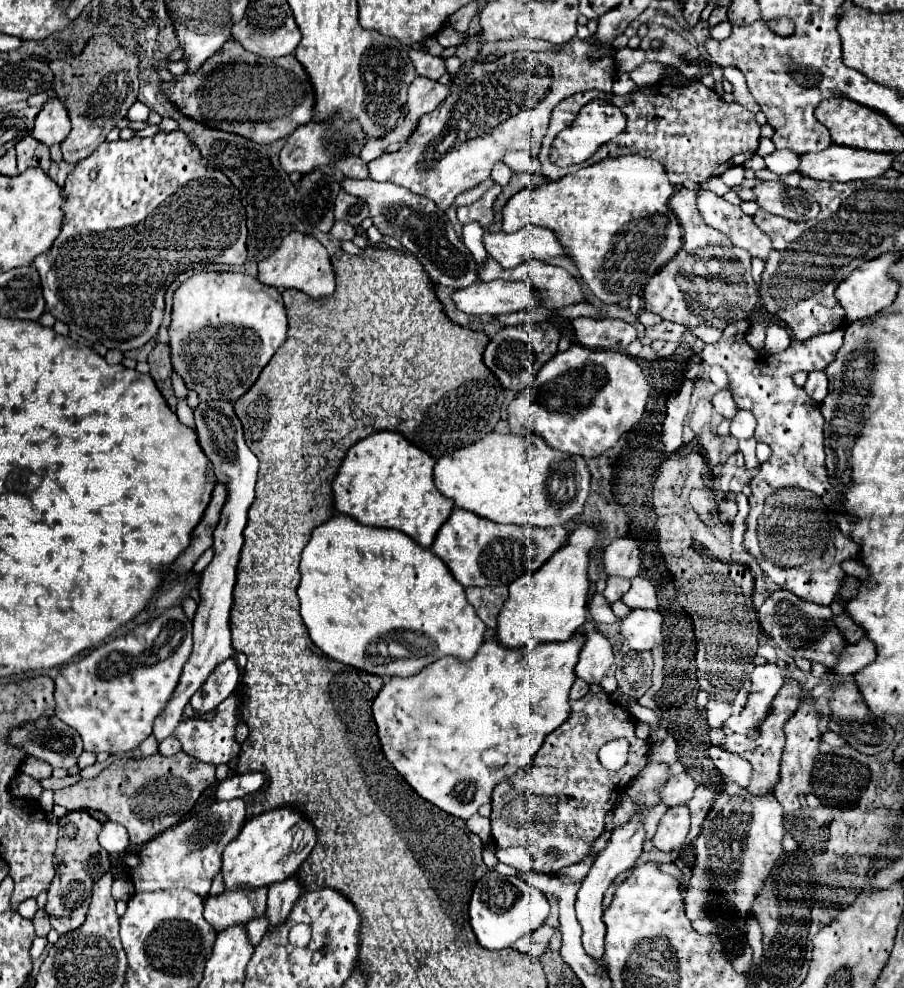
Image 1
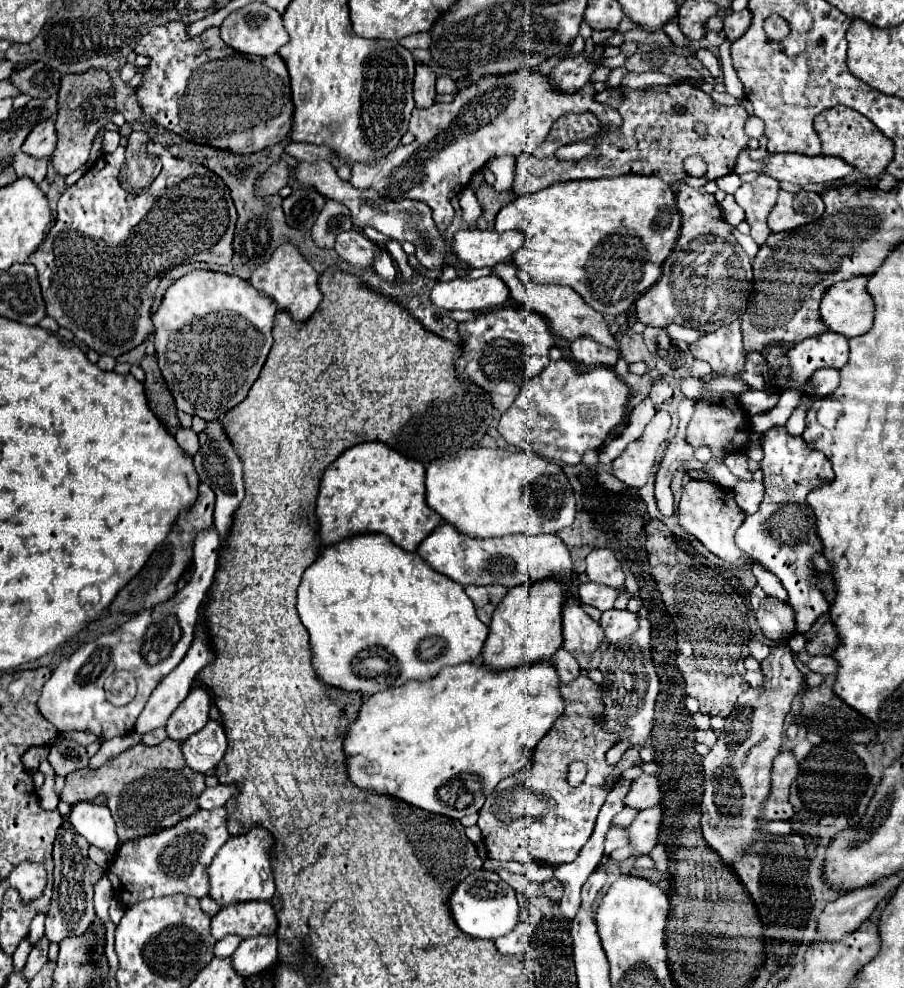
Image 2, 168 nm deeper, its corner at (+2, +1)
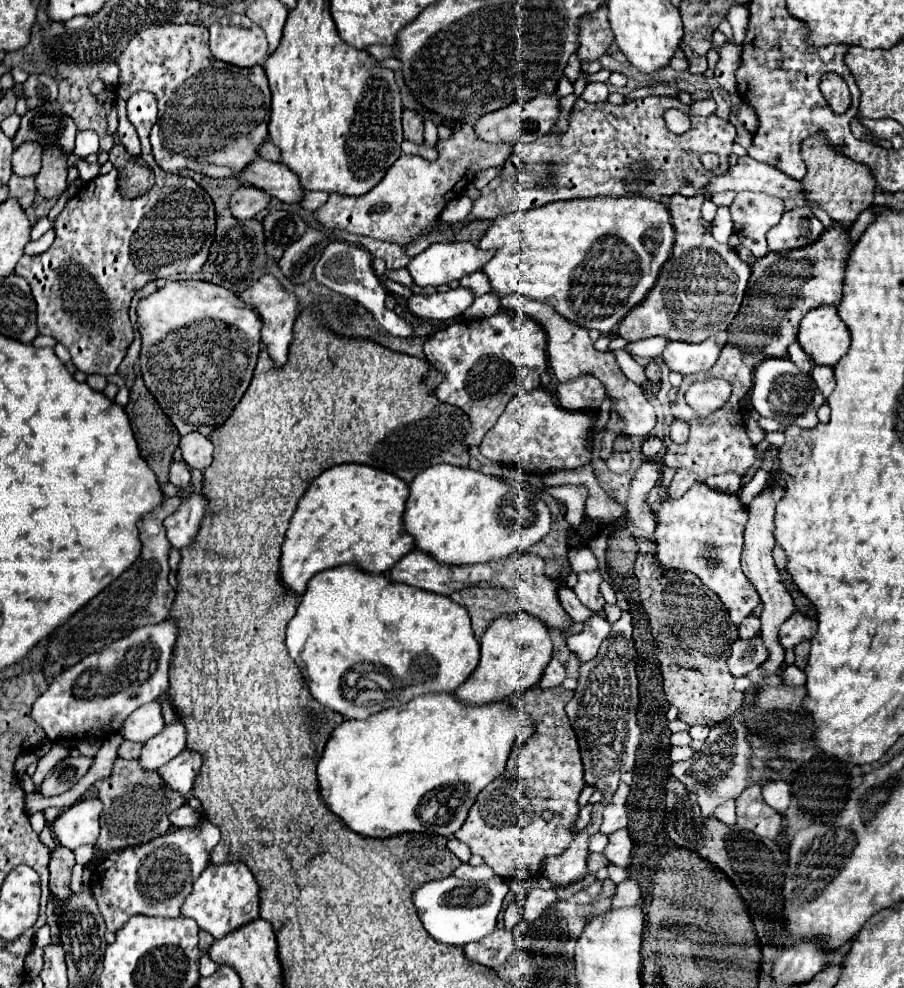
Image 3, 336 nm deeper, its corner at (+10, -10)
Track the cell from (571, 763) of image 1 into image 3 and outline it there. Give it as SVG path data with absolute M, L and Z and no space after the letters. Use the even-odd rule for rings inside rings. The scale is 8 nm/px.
M534 686L534 688L518 694L512 700L512 706L516 710L530 716L536 730L524 744L514 746L504 774L498 776L496 780L492 780L480 792L480 796L476 798L476 802L472 804L470 812L468 812L466 822L454 834L456 840L464 842L472 854L482 856L484 864L488 864L498 876L514 878L514 880L530 880L540 872L542 862L548 856L556 856L572 842L574 834L570 832L570 826L574 824L574 820L578 816L576 800L584 788L584 778L582 778L582 760L580 760L578 742L576 742L572 726L568 724L568 716L564 712L564 706L570 698L572 698L572 690L564 690L562 686L554 686L554 688ZM544 810L552 812L550 820L542 818Z

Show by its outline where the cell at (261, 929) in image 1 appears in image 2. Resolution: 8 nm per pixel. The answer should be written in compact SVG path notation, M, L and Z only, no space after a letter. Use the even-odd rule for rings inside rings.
M228 935L228 937L224 937L222 941L218 941L218 943L216 943L214 953L216 953L218 957L230 957L230 955L234 953L234 949L240 945L240 941L242 941L242 937Z

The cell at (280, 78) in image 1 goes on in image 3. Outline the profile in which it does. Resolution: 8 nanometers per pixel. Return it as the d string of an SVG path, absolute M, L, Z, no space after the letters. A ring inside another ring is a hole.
M166 24L152 26L140 34L136 34L126 50L116 58L120 66L120 80L116 86L116 108L118 108L118 140L124 144L130 156L138 156L138 134L130 120L126 118L126 100L132 92L148 90L158 100L158 122L152 126L150 142L156 164L172 174L188 168L200 172L210 178L226 178L238 176L240 170L248 162L256 158L256 148L268 136L268 120L270 120L270 88L268 78L262 66L238 68L224 62L218 62L208 48L208 30L204 26L192 24Z

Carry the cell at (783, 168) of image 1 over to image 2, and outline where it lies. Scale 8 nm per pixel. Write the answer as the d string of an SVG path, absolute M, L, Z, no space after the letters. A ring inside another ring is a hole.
M746 150L738 156L734 172L738 175L742 175L751 171L756 171L756 173L760 173L760 171L764 169L764 165L766 165L766 159L758 159L758 161L752 161L752 159L749 158L748 151Z

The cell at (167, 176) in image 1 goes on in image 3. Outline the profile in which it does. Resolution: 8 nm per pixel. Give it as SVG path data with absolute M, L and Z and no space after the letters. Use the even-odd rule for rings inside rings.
M136 92L128 98L128 120L133 124L138 133L141 143L141 155L140 157L154 172L156 176L156 184L152 186L152 190L148 190L146 194L138 196L136 200L126 200L120 192L118 192L118 172L108 172L104 176L98 176L90 182L86 182L86 186L74 196L74 200L68 200L66 208L60 212L60 216L56 218L54 222L54 232L56 232L56 240L52 242L52 246L44 252L44 254L38 254L38 256L22 256L14 268L14 272L22 278L28 280L30 288L32 288L32 296L36 300L36 316L38 316L38 332L40 334L46 334L46 336L52 336L56 338L56 342L64 344L68 350L70 350L70 356L72 356L72 364L76 366L76 370L84 372L84 374L100 374L100 376L112 376L116 374L120 362L124 360L126 356L126 350L128 346L132 344L134 340L134 330L132 330L132 324L130 324L130 318L128 318L128 308L130 308L130 300L134 298L134 294L150 280L158 280L158 278L168 278L168 276L176 276L176 274L196 274L200 272L200 268L204 266L206 258L208 258L208 248L212 246L212 240L214 240L214 228L216 228L216 214L214 214L214 204L212 204L212 198L192 180L192 178L182 178L182 176L168 176L154 160L152 156L152 150L150 150L150 130L152 126L158 120L158 108L157 101L154 98L154 94L150 92Z

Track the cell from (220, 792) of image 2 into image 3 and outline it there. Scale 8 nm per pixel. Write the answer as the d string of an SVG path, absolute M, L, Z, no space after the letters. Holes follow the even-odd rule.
M184 804L182 808L176 808L174 812L170 812L170 824L176 828L188 828L194 826L198 822L198 812L194 812L188 804Z

